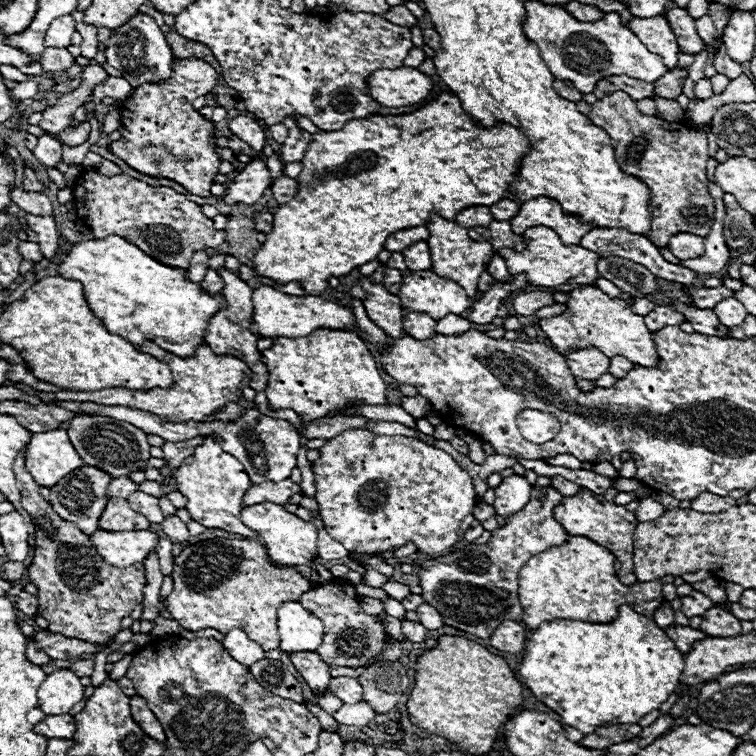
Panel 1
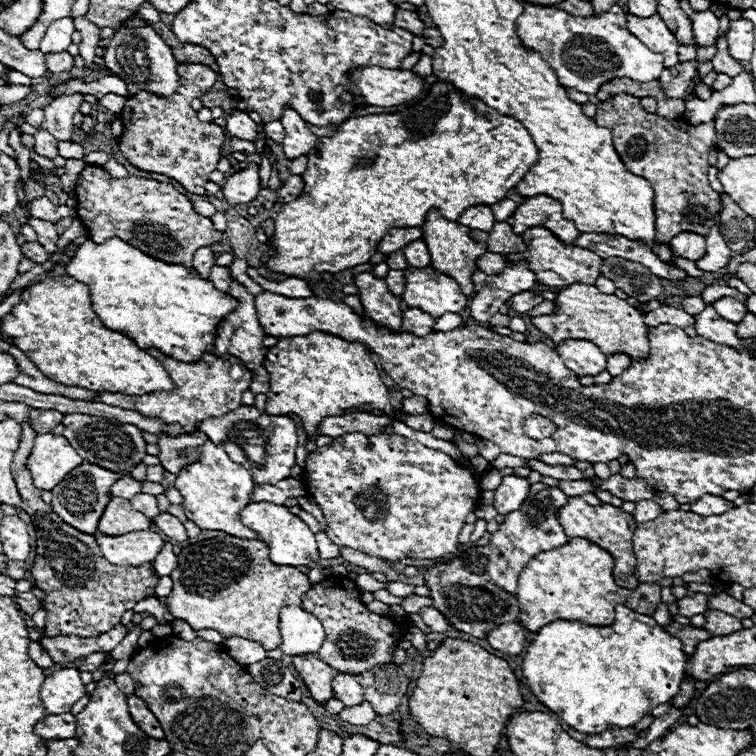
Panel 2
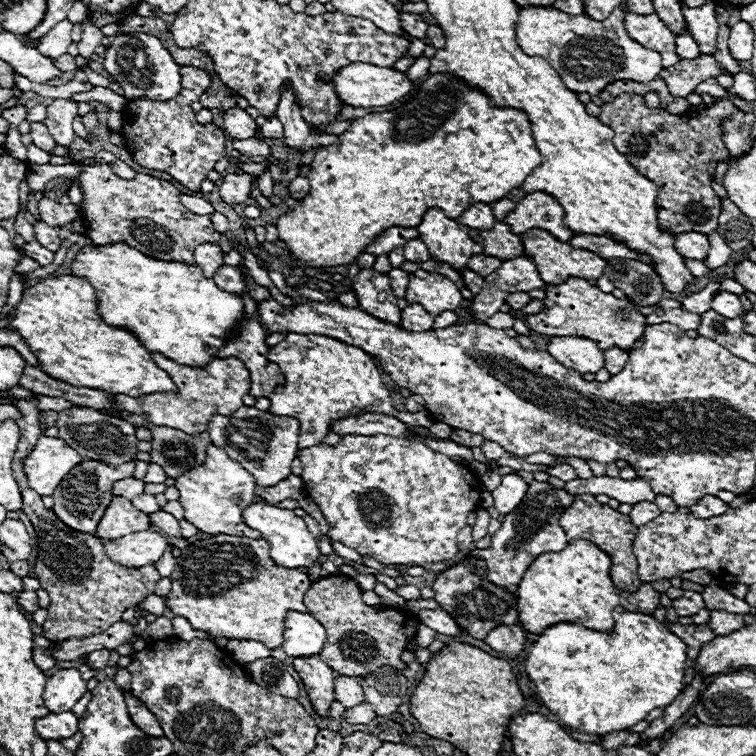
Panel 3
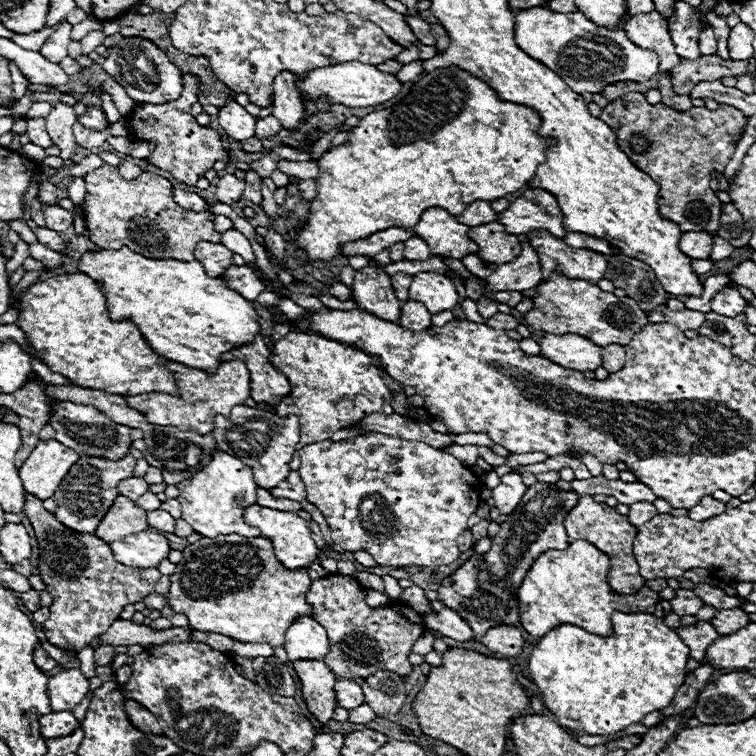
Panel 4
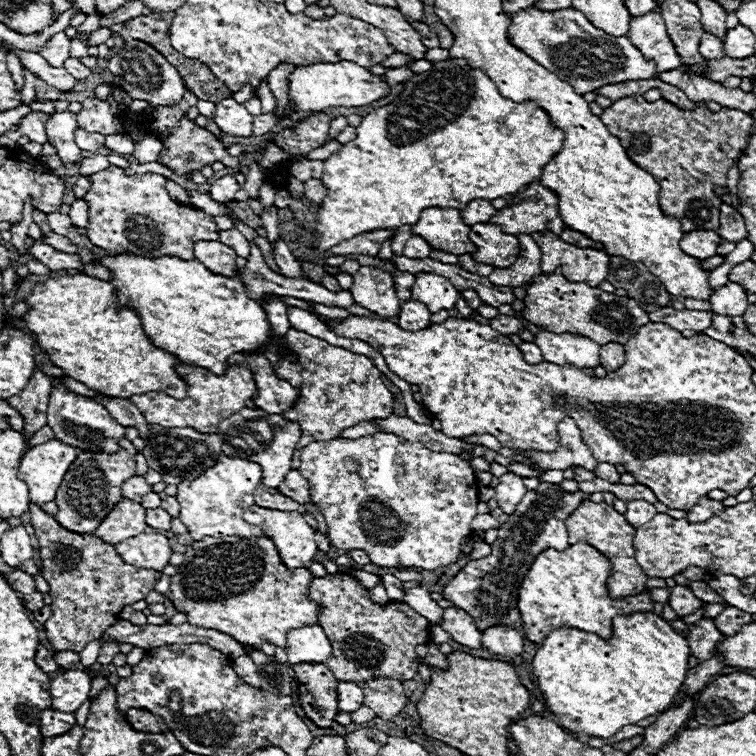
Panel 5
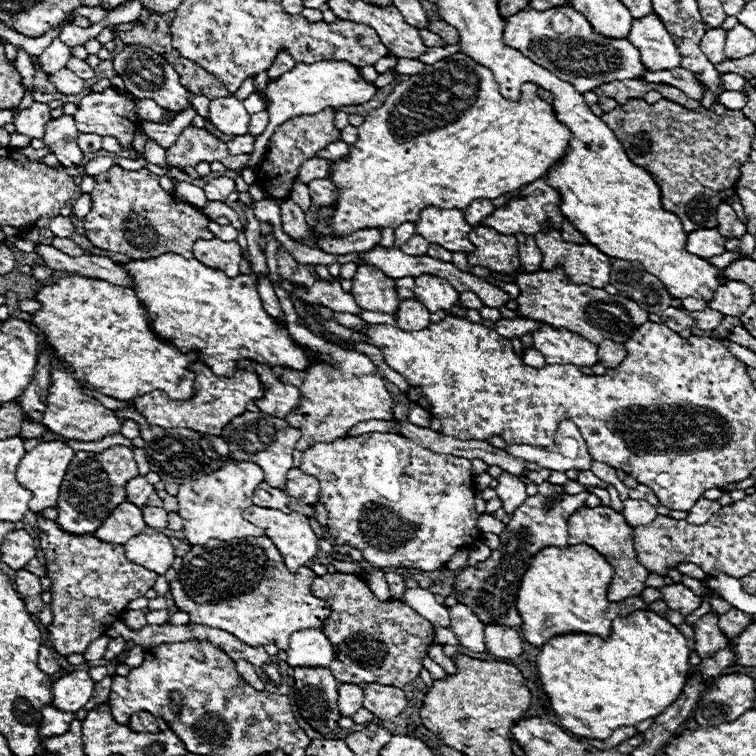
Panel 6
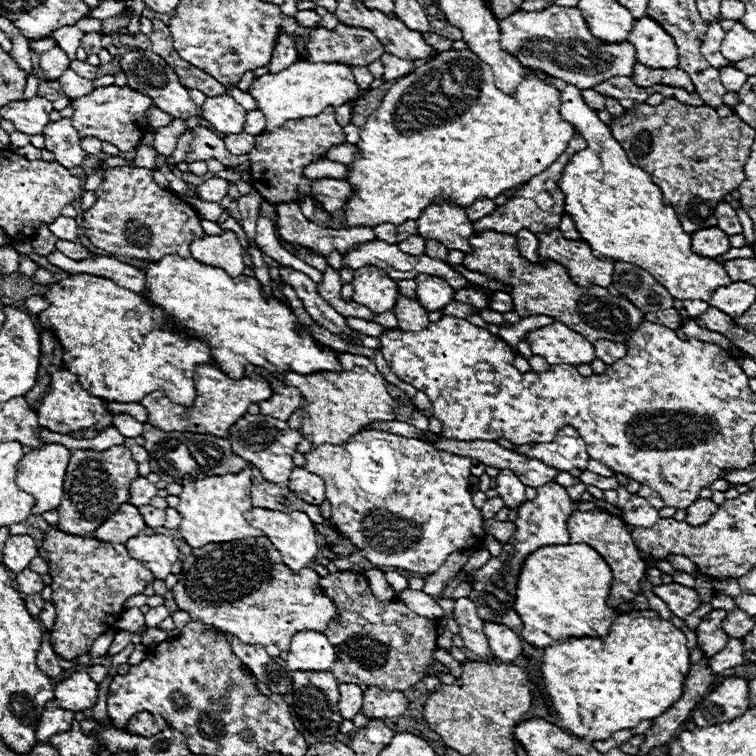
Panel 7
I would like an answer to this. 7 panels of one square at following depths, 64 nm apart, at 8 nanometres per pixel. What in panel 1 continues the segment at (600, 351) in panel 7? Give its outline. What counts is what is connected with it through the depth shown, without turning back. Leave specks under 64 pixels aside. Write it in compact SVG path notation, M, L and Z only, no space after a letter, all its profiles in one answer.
M614 356L614 358L610 358L610 368L608 368L608 372L614 376L614 378L624 378L626 374L628 374L628 370L632 370L634 368L634 364L628 360L628 358L624 358L624 356Z

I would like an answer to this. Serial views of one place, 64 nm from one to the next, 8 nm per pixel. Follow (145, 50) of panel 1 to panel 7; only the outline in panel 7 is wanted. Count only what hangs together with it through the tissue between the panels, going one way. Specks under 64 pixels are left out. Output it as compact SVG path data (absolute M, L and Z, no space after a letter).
M134 50L134 52L128 52L124 58L122 58L122 70L126 72L126 78L128 78L128 86L142 92L142 94L148 94L156 108L160 108L162 112L168 112L172 118L182 118L182 120L188 120L188 118L194 118L194 116L202 116L202 110L192 102L192 98L188 96L188 88L184 88L176 76L176 72L154 52L144 52L144 50Z

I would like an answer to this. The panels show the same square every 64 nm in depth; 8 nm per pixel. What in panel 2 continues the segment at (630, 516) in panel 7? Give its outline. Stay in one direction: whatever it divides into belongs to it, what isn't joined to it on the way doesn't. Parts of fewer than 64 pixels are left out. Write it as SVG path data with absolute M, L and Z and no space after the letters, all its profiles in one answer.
M640 500L640 502L636 502L636 510L632 512L636 524L650 522L650 520L658 518L660 514L662 514L662 508L656 502L652 502L652 500Z

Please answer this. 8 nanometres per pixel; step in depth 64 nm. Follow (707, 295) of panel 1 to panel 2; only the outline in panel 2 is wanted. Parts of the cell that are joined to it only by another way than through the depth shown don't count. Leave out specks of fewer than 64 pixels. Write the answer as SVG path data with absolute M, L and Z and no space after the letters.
M718 284L708 286L708 288L702 292L702 296L704 296L704 300L706 300L708 304L712 304L712 302L714 302L716 298L720 298L720 296L732 296L732 298L740 300L742 304L746 304L746 296L740 294L736 288L730 288L730 286L718 286Z

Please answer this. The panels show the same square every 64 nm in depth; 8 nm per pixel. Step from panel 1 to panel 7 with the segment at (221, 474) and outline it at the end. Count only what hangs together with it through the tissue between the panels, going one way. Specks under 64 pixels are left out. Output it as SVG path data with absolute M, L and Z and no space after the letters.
M242 470L236 476L234 474L210 476L186 484L178 496L180 504L176 508L182 516L178 532L184 538L184 542L190 548L202 548L204 544L212 544L212 542L232 542L250 536L260 536L262 532L258 528L252 528L244 518L244 512L252 508L250 488L252 488L250 470Z

